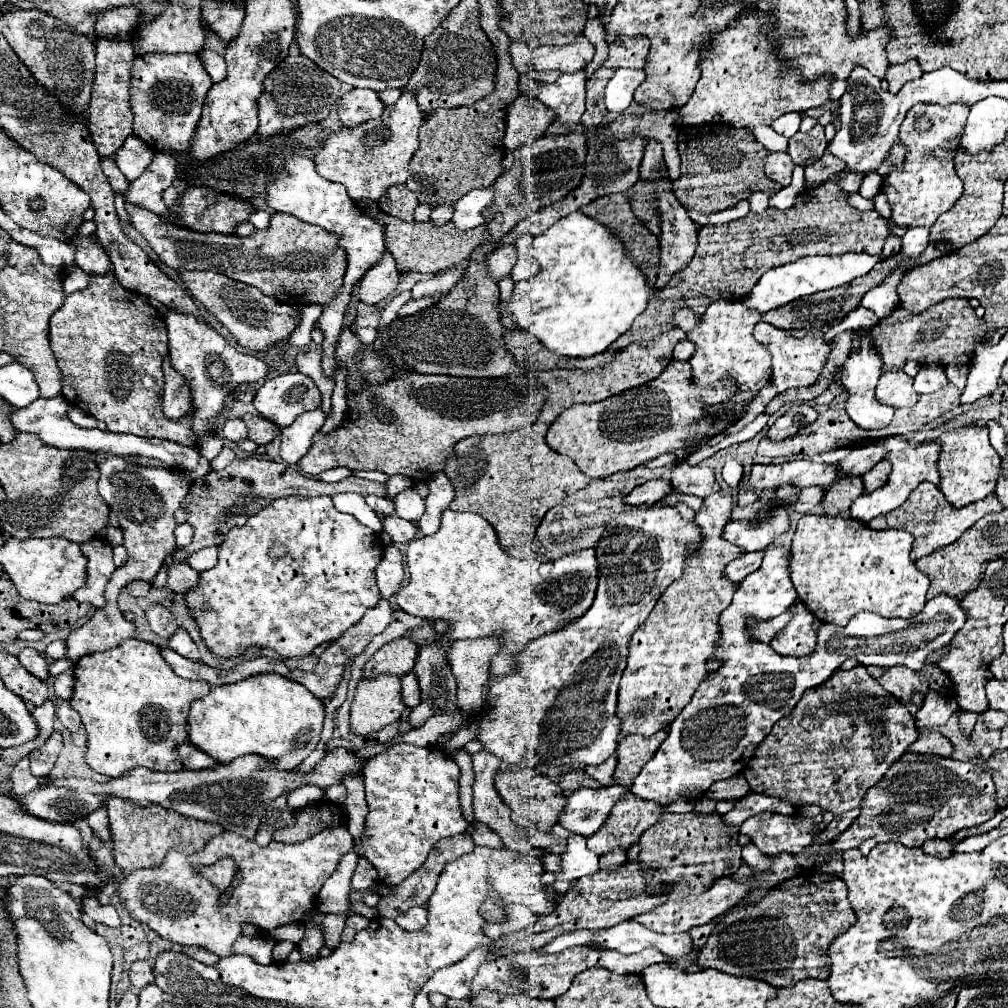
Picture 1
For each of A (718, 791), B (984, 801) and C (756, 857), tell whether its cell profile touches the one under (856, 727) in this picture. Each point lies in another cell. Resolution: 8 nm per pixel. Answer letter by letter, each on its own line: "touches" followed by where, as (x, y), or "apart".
A: touches (746, 780)
B: touches (879, 779)
C: apart

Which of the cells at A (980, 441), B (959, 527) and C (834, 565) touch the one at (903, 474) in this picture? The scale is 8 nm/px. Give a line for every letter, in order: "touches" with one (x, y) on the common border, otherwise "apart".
A: touches (938, 460)
B: touches (904, 502)
C: touches (859, 520)

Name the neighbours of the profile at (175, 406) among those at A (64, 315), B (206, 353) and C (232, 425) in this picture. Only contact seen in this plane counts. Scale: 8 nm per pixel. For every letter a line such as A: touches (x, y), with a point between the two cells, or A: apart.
A: touches (162, 392)
B: touches (186, 381)
C: apart

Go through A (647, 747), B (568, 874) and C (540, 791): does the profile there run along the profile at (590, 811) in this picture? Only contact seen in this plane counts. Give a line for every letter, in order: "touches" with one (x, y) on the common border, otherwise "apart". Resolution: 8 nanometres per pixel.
A: touches (621, 783)
B: touches (579, 834)
C: touches (563, 809)

